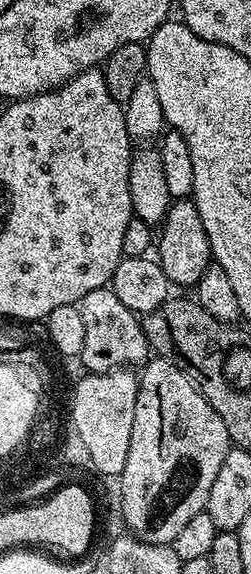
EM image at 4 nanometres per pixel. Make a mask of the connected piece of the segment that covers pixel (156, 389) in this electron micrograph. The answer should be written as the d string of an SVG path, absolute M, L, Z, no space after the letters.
M152 358L138 376L139 392L131 411L131 436L119 478L119 511L128 532L142 543L170 545L183 526L205 508L210 486L229 450L221 417L202 393L168 359Z

